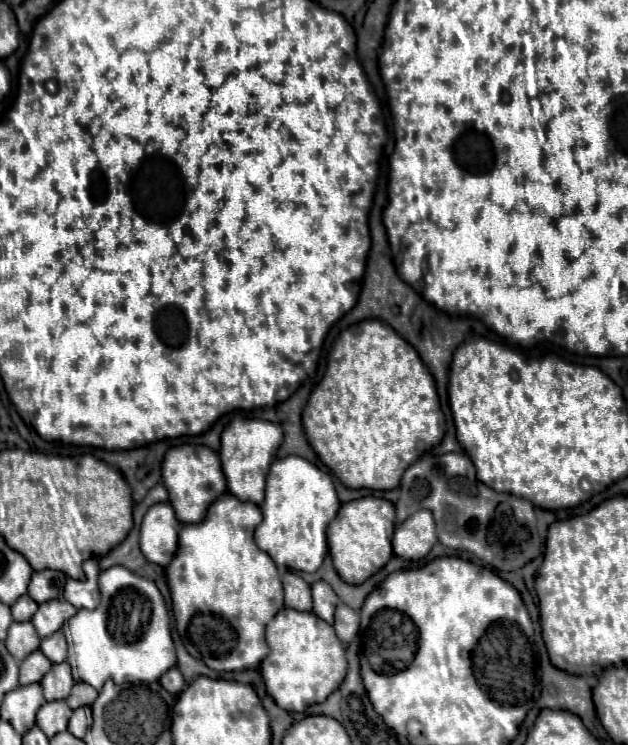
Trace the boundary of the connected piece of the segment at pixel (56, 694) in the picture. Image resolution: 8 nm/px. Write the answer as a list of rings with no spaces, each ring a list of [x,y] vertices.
[[[55,663],[51,671],[41,679],[41,687],[45,693],[47,701],[57,701],[57,699],[67,699],[73,687],[73,677],[71,677],[71,667],[69,663]]]

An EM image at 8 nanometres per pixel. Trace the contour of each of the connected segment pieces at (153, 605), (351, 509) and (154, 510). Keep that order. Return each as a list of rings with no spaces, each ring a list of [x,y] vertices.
[[[115,565],[99,575],[99,591],[101,591],[101,603],[97,605],[97,609],[77,611],[69,619],[79,679],[93,685],[99,691],[107,679],[113,679],[117,683],[157,681],[161,673],[165,673],[165,669],[175,667],[175,645],[169,631],[169,613],[163,595],[155,587],[155,583],[135,575],[133,571],[121,565]]]
[[[361,497],[349,503],[343,503],[337,517],[329,523],[327,543],[333,557],[333,567],[339,577],[351,585],[361,585],[373,573],[377,573],[393,555],[391,537],[395,527],[395,507],[387,499]]]
[[[157,503],[149,507],[141,525],[141,551],[143,555],[161,567],[167,567],[173,559],[173,545],[177,545],[177,529],[181,523],[175,519],[169,503]]]

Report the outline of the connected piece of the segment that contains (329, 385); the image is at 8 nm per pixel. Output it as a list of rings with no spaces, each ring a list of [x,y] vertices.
[[[365,319],[365,321],[359,321],[351,327],[347,327],[345,331],[339,333],[339,337],[335,339],[335,345],[333,345],[333,351],[331,351],[331,357],[329,357],[329,365],[325,369],[325,375],[321,379],[321,383],[313,389],[305,409],[303,409],[303,429],[305,429],[305,435],[307,435],[307,441],[311,443],[313,451],[319,455],[319,459],[335,473],[335,477],[347,485],[349,489],[375,489],[375,491],[387,491],[387,489],[395,489],[401,481],[401,475],[403,471],[417,459],[421,457],[429,447],[437,445],[443,435],[445,435],[445,417],[439,409],[439,399],[437,399],[437,389],[435,389],[435,381],[431,377],[431,373],[425,369],[423,361],[417,357],[417,351],[391,327],[387,325],[385,321],[381,319]]]

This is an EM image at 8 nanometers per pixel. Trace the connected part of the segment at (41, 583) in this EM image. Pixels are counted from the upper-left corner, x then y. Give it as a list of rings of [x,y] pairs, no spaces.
[[[53,569],[35,571],[29,581],[27,595],[33,597],[33,601],[37,603],[49,601],[53,597],[59,597],[59,591],[63,589],[65,581],[67,581],[67,575],[63,571],[53,571]]]

